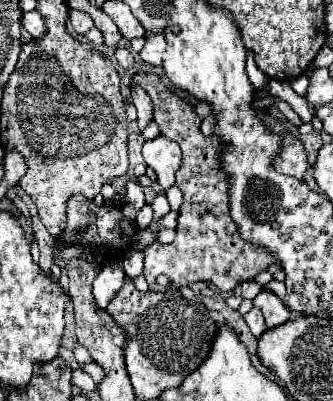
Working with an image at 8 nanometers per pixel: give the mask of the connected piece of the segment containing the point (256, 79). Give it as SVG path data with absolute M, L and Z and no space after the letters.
M247 51L246 72L255 90L261 90L268 83L269 78L256 66L253 54Z

